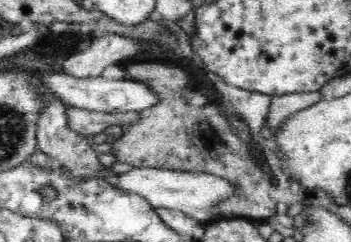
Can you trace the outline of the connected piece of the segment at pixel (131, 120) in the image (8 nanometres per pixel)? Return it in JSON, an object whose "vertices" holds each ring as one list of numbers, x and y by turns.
{"vertices":[[66,106,69,127,82,135,104,132,111,126,127,127,141,121,141,112,100,112]]}

